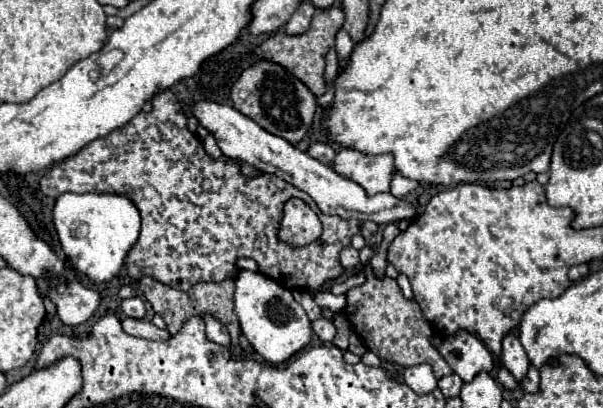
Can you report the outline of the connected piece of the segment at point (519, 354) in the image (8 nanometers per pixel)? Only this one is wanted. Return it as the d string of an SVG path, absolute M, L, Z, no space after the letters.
M507 335L503 339L503 365L521 385L521 381L525 379L527 369L529 369L529 359L527 359L525 349L521 347L521 343L515 335Z

